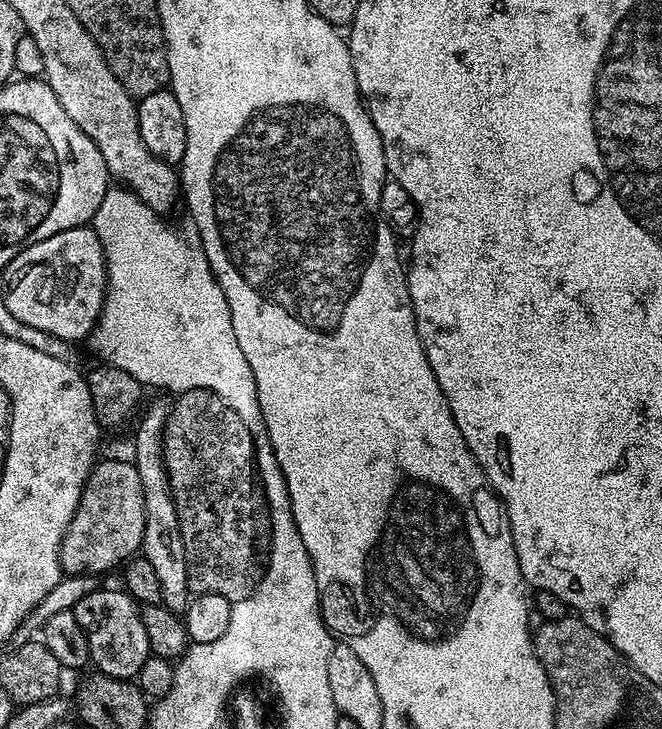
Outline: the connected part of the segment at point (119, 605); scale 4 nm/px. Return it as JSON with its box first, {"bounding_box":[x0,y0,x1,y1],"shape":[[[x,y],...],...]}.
{"bounding_box":[76,588,150,680],"shape":[[[103,588],[86,594],[86,598],[76,604],[78,626],[82,626],[86,634],[88,655],[91,663],[96,663],[95,671],[116,680],[132,680],[139,677],[142,662],[150,655],[146,626],[140,617],[141,605],[124,590],[115,592],[112,588]]]}

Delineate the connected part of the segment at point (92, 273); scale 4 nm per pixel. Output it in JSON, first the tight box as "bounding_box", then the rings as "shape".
{"bounding_box":[2,226,108,342],"shape":[[[90,226],[62,230],[42,242],[34,242],[26,250],[19,252],[11,260],[7,268],[3,269],[2,276],[8,283],[8,289],[2,292],[2,298],[14,314],[14,318],[26,322],[26,326],[34,326],[36,330],[45,331],[56,338],[77,342],[91,337],[92,327],[100,318],[104,308],[104,292],[108,289],[108,271],[104,269],[104,251],[96,231]]]}

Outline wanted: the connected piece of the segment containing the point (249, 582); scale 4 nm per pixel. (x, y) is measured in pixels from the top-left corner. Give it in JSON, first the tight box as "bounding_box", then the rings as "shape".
{"bounding_box":[164,390,272,601],"shape":[[[190,390],[179,393],[171,401],[168,410],[168,421],[164,427],[164,465],[168,471],[168,485],[176,497],[178,510],[178,526],[182,530],[182,542],[186,546],[186,570],[188,571],[188,590],[192,594],[222,594],[222,598],[230,601],[241,600],[249,596],[262,582],[264,572],[268,569],[268,555],[272,553],[272,523],[268,517],[268,503],[264,500],[264,489],[258,483],[258,473],[254,459],[254,445],[250,430],[242,426],[242,418],[222,402],[210,390]]]}

